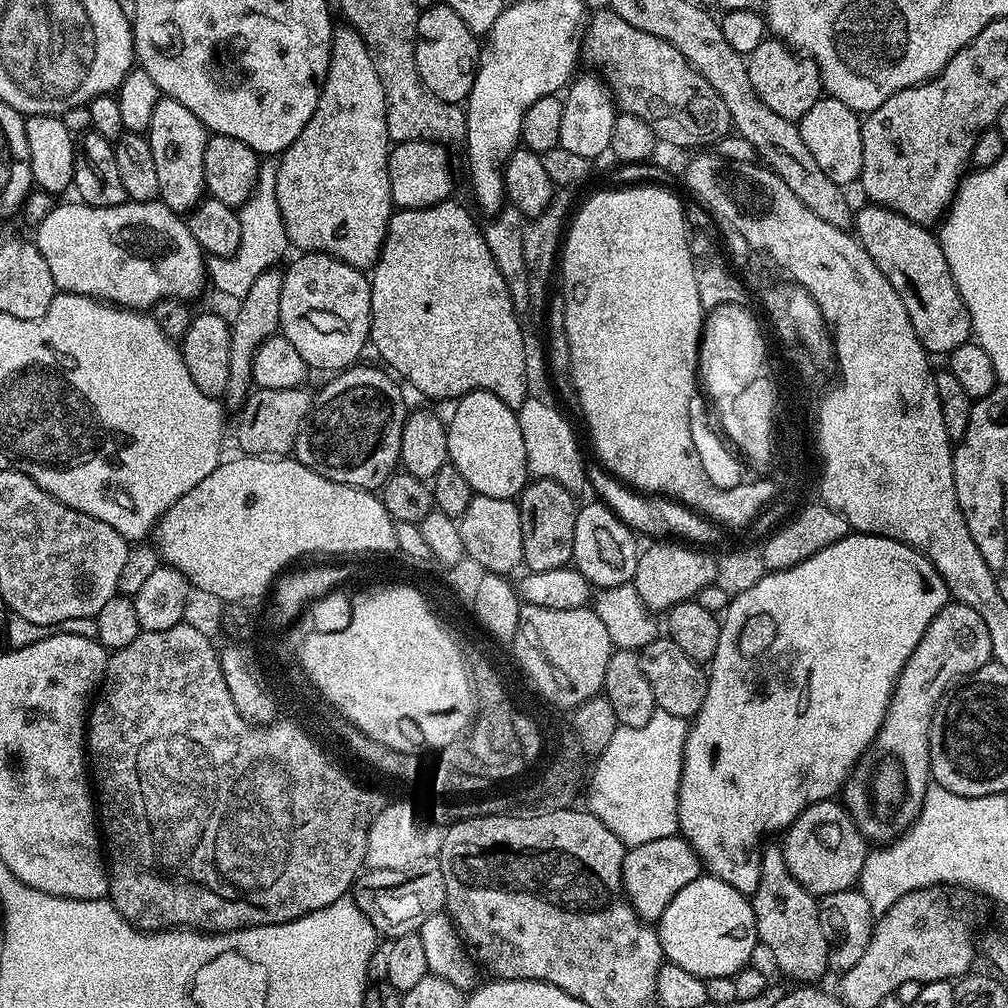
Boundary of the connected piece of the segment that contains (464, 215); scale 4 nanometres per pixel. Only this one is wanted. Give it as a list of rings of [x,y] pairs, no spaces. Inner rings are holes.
[[[449,198],[424,208],[401,208],[393,211],[388,223],[388,233],[380,248],[380,257],[376,259],[376,267],[370,272],[372,285],[370,344],[371,347],[376,347],[377,354],[385,360],[383,363],[401,381],[409,380],[424,396],[433,396],[436,400],[444,400],[447,396],[452,396],[451,398],[465,396],[467,392],[489,392],[502,402],[506,402],[506,406],[518,410],[522,406],[522,402],[530,395],[530,389],[528,389],[528,352],[524,349],[524,332],[520,329],[521,317],[517,313],[516,305],[512,302],[508,284],[504,281],[503,274],[498,270],[498,266],[490,254],[490,246],[486,242],[481,225],[476,225],[475,218],[462,205],[455,204],[454,201],[455,199]]]

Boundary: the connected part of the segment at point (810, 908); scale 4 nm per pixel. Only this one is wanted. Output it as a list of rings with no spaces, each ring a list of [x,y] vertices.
[[[765,847],[762,852],[762,866],[760,867],[760,881],[758,890],[750,898],[752,909],[756,915],[756,934],[761,945],[768,947],[770,955],[776,959],[776,964],[788,976],[793,976],[796,982],[816,982],[823,972],[829,971],[828,953],[830,939],[824,933],[824,924],[820,921],[820,912],[816,909],[817,897],[811,896],[790,872],[784,857],[783,847]]]

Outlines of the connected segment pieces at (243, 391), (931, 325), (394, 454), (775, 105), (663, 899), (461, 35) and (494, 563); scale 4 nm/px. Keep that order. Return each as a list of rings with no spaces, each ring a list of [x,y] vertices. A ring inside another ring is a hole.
[[[279,267],[268,268],[262,274],[258,274],[258,278],[254,278],[250,290],[246,290],[246,294],[239,297],[237,304],[240,305],[236,308],[236,317],[231,317],[230,320],[232,330],[230,334],[230,380],[226,382],[226,390],[223,394],[223,399],[229,409],[239,409],[247,400],[248,393],[253,387],[254,354],[264,340],[269,336],[277,335],[280,327],[283,281],[284,273]]]
[[[865,203],[865,208],[857,207],[854,212],[854,235],[861,246],[870,254],[870,258],[882,270],[882,274],[894,286],[898,298],[906,306],[906,314],[910,314],[910,322],[914,326],[916,336],[929,353],[953,352],[958,346],[969,343],[972,336],[972,319],[966,310],[966,302],[962,302],[962,294],[958,294],[958,286],[950,274],[950,266],[944,257],[937,233],[931,227],[914,222],[910,218],[884,208],[880,204]]]
[[[357,362],[337,371],[333,375],[336,377],[326,381],[321,386],[320,393],[317,391],[313,395],[312,408],[304,420],[302,430],[298,430],[294,456],[300,463],[322,474],[327,480],[349,484],[355,488],[376,490],[393,472],[397,471],[400,464],[402,426],[406,407],[404,408],[404,396],[400,393],[399,386],[401,385],[383,367],[371,368],[370,365],[364,363]]]
[[[779,38],[764,39],[747,57],[747,62],[754,90],[782,118],[798,122],[814,102],[822,99],[820,71],[812,57],[793,50]]]
[[[683,835],[654,838],[654,842],[642,842],[629,847],[624,855],[624,890],[636,912],[649,922],[659,921],[660,915],[670,906],[674,894],[702,875],[702,861],[684,839]]]
[[[437,2],[421,11],[416,31],[416,69],[420,81],[438,98],[451,104],[467,101],[474,86],[481,47],[481,41],[446,2]]]
[[[473,495],[470,506],[466,506],[464,513],[458,517],[458,523],[465,556],[469,556],[480,563],[482,568],[489,573],[511,574],[510,572],[514,571],[516,567],[525,563],[522,518],[520,517],[520,505],[516,500]]]

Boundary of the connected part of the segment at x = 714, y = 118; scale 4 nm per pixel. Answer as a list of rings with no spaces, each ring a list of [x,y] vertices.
[[[605,10],[591,17],[590,31],[585,35],[582,41],[582,48],[585,53],[588,52],[592,55],[592,60],[601,68],[599,71],[602,73],[603,79],[606,81],[617,105],[623,111],[634,114],[638,118],[642,118],[650,126],[650,130],[654,130],[657,141],[663,142],[664,140],[668,144],[700,144],[696,146],[702,146],[704,142],[715,142],[720,139],[721,136],[729,135],[732,128],[732,119],[730,114],[726,110],[726,102],[722,102],[722,98],[714,90],[714,86],[710,86],[710,82],[706,82],[706,78],[702,78],[702,74],[694,66],[690,66],[690,62],[686,62],[684,55],[676,49],[674,46],[670,46],[670,42],[666,42],[662,38],[658,38],[654,34],[648,34],[646,30],[640,30],[630,24],[630,22],[623,20],[617,12],[611,10]]]

